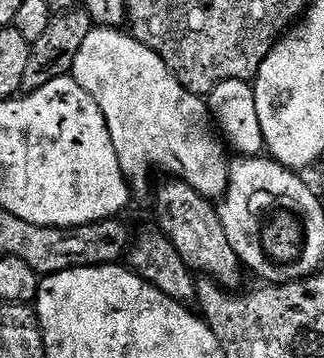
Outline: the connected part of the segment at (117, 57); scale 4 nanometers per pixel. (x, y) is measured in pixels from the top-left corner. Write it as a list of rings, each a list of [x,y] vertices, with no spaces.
[[[94,27],[75,55],[71,75],[99,103],[126,178],[141,177],[152,165],[158,165],[169,175],[179,175],[203,197],[224,197],[230,158],[217,142],[208,104],[198,94],[185,90],[155,51],[123,32],[120,28]]]

